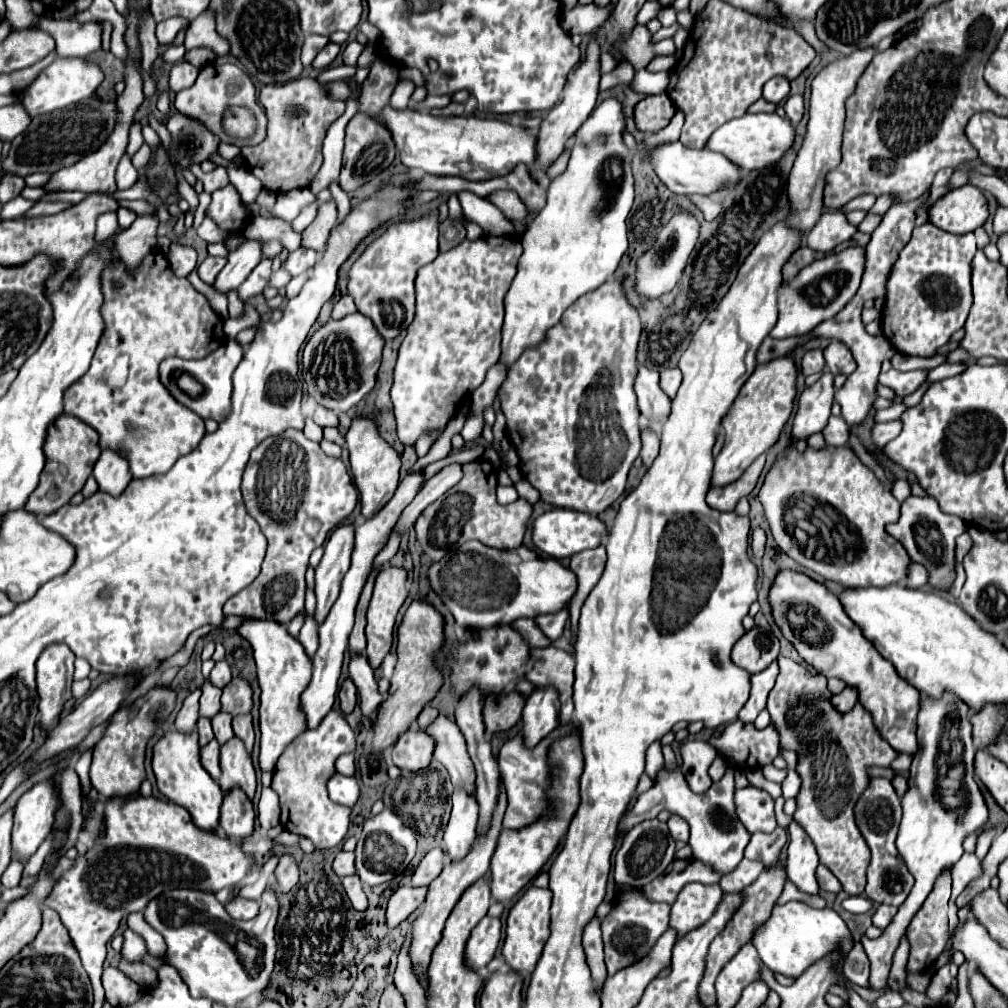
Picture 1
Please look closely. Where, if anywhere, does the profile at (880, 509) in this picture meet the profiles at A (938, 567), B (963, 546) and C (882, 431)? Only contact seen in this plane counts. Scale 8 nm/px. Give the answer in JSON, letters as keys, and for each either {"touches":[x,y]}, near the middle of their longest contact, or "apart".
{"A":{"touches":[895,537]},"B":"apart","C":"apart"}

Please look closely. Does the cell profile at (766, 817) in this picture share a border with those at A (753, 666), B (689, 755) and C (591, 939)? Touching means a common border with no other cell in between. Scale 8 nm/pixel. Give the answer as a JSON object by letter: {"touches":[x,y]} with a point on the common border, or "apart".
{"A":"apart","B":"apart","C":"apart"}

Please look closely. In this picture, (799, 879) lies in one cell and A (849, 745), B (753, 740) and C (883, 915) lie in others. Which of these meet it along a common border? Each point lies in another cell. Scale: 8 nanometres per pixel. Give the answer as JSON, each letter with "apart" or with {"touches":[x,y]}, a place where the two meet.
{"A":{"touches":[810,839]},"B":"apart","C":"apart"}

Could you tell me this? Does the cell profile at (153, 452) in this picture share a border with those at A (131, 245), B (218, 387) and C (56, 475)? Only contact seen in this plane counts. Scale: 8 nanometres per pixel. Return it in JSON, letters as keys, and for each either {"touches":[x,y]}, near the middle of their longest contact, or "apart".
{"A":{"touches":[138,262]},"B":{"touches":[186,359]},"C":{"touches":[88,425]}}

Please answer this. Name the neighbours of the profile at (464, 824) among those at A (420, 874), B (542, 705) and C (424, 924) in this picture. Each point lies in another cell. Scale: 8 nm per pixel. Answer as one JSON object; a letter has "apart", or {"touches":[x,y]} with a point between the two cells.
{"A":{"touches":[444,850]},"B":"apart","C":{"touches":[464,856]}}

